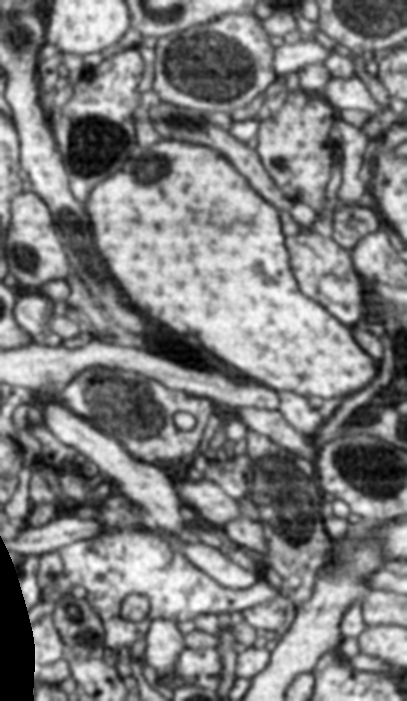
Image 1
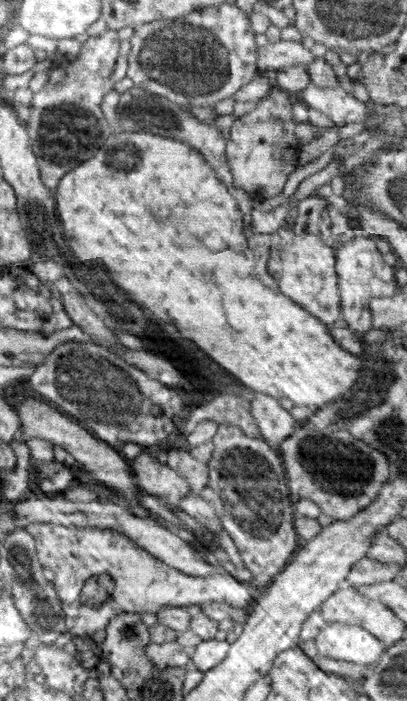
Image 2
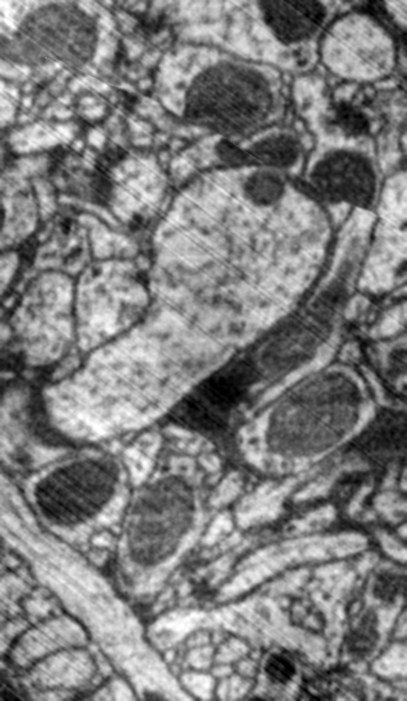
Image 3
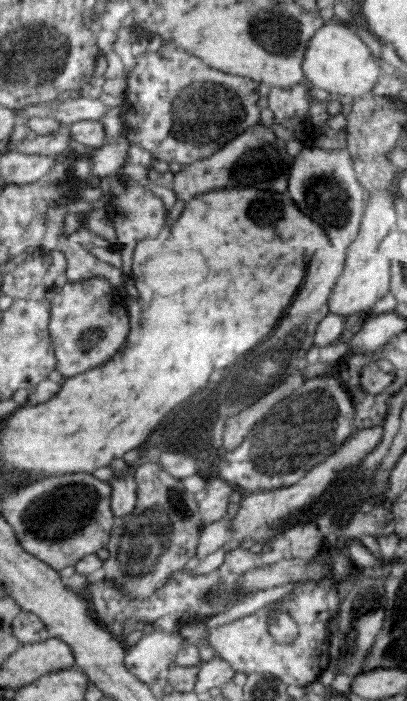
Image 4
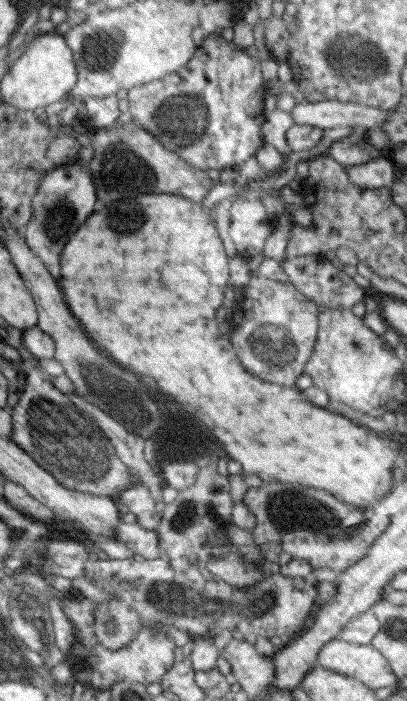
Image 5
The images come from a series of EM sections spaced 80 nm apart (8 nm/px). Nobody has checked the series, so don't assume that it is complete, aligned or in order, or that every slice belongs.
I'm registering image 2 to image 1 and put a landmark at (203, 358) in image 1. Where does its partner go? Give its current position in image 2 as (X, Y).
(181, 350)

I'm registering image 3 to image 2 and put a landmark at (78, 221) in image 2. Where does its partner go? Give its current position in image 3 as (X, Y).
(311, 253)

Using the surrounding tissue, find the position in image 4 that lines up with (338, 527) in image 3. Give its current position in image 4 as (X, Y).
(320, 548)

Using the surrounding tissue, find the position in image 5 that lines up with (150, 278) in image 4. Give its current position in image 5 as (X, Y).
(212, 288)

